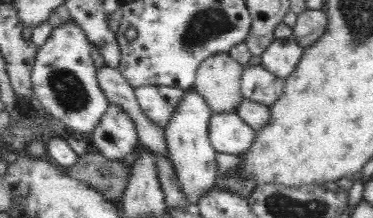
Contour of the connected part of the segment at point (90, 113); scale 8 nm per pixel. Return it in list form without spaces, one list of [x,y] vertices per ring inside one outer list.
[[[72,20],[60,28],[54,28],[45,45],[39,48],[39,58],[33,72],[36,97],[44,109],[62,120],[70,130],[90,135],[111,106],[107,95],[99,88],[97,75],[91,43],[84,29]]]

